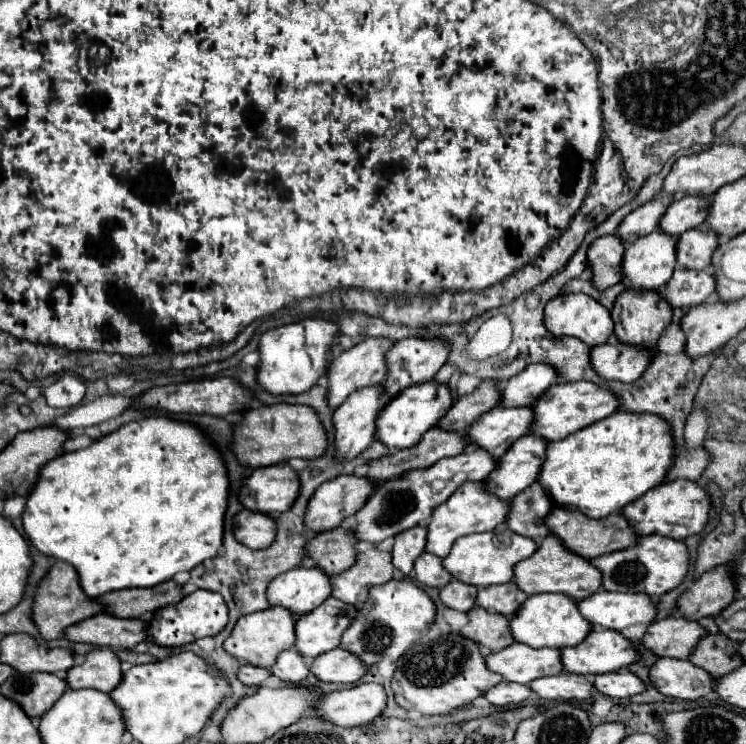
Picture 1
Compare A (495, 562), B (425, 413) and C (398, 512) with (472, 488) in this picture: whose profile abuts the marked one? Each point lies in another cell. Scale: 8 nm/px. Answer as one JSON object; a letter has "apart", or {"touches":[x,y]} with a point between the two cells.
{"A":{"touches":[472,533]},"B":"apart","C":{"touches":[451,495]}}

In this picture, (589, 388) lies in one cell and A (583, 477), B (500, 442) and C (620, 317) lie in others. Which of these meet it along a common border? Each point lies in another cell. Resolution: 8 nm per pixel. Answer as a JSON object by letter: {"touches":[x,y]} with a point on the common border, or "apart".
{"A":{"touches":[585,427]},"B":{"touches":[533,419]},"C":"apart"}

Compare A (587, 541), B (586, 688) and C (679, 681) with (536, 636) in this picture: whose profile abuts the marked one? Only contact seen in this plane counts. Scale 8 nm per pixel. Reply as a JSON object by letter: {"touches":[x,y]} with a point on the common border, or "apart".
{"A":"apart","B":"apart","C":"apart"}

